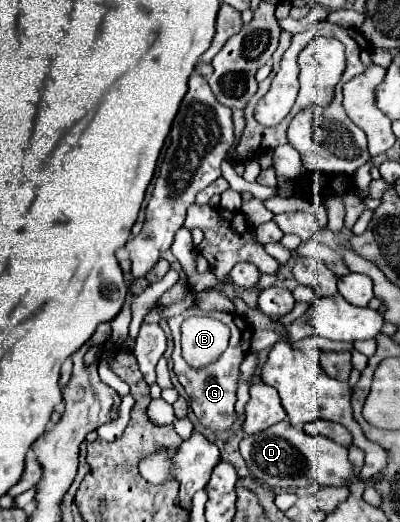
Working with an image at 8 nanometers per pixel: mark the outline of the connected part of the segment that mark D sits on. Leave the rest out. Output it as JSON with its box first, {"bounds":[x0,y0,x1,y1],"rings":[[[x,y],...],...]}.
{"bounds":[239,419,357,489],"rings":[[[283,419],[267,431],[245,437],[239,451],[253,477],[273,489],[297,489],[311,483],[321,487],[349,487],[357,479],[355,467],[347,457],[347,447],[327,437],[307,435],[307,431],[291,427],[289,419]]]}

